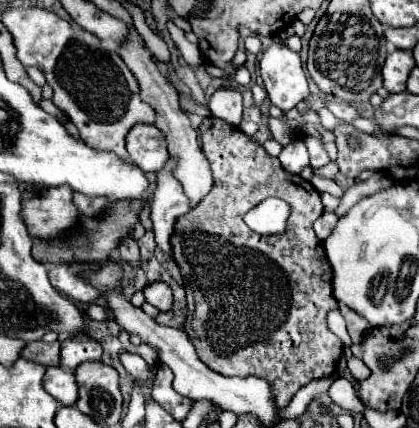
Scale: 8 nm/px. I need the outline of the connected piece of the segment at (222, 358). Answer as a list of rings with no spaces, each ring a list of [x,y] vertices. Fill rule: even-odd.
[[[205,118],[199,130],[203,154],[211,164],[215,184],[199,206],[183,214],[175,226],[173,256],[181,268],[191,306],[185,332],[201,362],[211,370],[223,376],[259,376],[267,380],[273,386],[277,408],[285,408],[299,388],[313,380],[329,378],[343,354],[343,342],[327,328],[327,312],[337,308],[337,302],[333,298],[323,242],[313,232],[313,222],[323,214],[321,196],[311,182],[285,172],[277,158],[269,156],[263,146],[245,136],[237,126],[229,126],[219,118]],[[269,196],[283,198],[291,206],[287,230],[277,236],[261,236],[243,222],[243,216]]]

